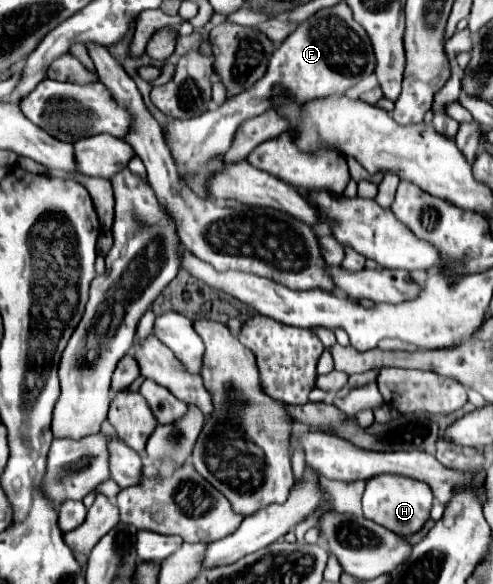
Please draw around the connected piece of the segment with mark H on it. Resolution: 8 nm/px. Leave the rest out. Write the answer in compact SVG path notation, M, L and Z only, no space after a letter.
M378 474L366 482L362 508L366 518L392 530L394 534L402 534L404 538L408 538L416 534L430 518L432 500L434 496L430 486L426 486L426 482L420 482L408 476L398 476L398 474Z

